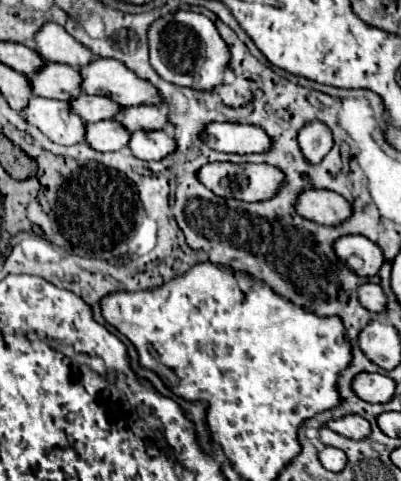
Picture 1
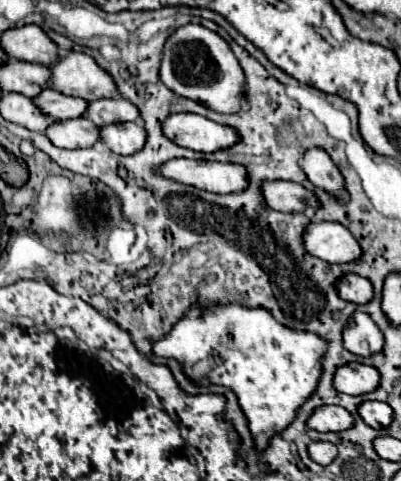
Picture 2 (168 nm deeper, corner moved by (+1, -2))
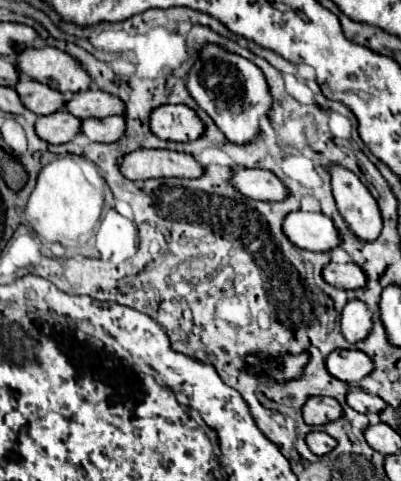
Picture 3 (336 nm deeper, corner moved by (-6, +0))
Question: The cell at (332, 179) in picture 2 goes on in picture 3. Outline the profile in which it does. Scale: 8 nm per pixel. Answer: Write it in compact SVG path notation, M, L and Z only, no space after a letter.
M330 164L328 174L336 206L346 224L358 238L376 240L382 228L382 216L368 188L354 172L340 164Z

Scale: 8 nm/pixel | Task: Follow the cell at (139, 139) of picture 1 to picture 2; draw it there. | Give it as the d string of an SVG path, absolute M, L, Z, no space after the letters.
M135 122L109 124L99 128L101 142L115 154L133 154L145 146L145 128Z

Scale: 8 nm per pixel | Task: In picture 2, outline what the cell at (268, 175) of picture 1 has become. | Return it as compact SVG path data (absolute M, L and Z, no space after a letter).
M173 158L163 162L157 168L157 174L189 184L207 192L215 194L229 194L239 192L247 186L245 168L239 164L223 164L223 162L207 162L207 160L187 160L187 158Z

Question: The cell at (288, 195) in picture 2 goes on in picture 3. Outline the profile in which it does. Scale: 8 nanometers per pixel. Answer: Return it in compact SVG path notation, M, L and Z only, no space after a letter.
M242 168L234 174L232 184L236 184L236 188L244 196L262 202L282 202L290 194L288 188L282 184L282 180L270 170Z

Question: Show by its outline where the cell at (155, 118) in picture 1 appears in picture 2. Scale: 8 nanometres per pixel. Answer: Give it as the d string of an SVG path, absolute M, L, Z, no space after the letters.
M113 96L113 98L99 98L89 102L83 116L101 128L117 122L129 122L129 120L135 122L139 118L139 110L129 100L121 96Z

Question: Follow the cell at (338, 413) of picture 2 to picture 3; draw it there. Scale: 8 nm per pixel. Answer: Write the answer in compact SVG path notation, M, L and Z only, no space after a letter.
M316 396L304 404L304 422L310 426L322 426L328 422L334 422L342 416L342 408L338 400Z

